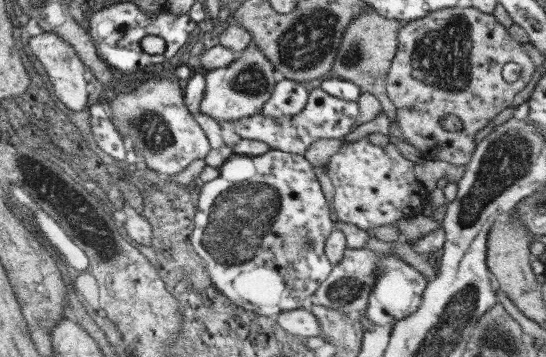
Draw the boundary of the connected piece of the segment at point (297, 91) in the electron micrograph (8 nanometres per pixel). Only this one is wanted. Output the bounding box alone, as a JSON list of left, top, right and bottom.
[263,79,309,118]

